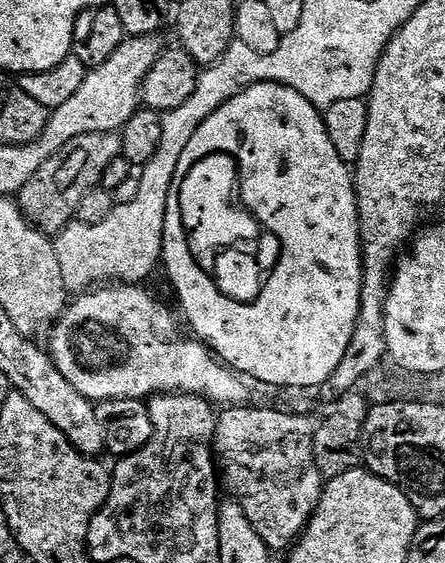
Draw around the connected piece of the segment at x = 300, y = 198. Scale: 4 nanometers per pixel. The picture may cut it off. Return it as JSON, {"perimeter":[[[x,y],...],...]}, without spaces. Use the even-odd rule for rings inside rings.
{"perimeter":[[[271,78],[260,80],[258,84],[248,84],[206,116],[192,132],[179,158],[185,158],[185,154],[197,156],[205,150],[231,150],[231,146],[237,144],[231,132],[209,134],[211,130],[233,130],[233,134],[241,132],[241,166],[247,168],[241,170],[241,188],[249,188],[249,192],[241,190],[241,196],[251,202],[249,206],[259,226],[261,250],[255,246],[255,258],[249,258],[249,262],[207,262],[211,274],[219,280],[211,284],[225,284],[215,288],[221,298],[237,304],[237,314],[227,316],[233,312],[225,312],[225,320],[229,318],[227,322],[211,322],[207,328],[197,330],[207,330],[205,334],[209,334],[209,330],[217,330],[209,326],[219,326],[219,338],[211,338],[208,347],[226,367],[244,378],[272,384],[275,390],[311,390],[307,388],[326,385],[341,358],[345,358],[345,350],[359,323],[363,262],[352,173],[337,150],[333,150],[320,109],[289,86]],[[249,154],[255,156],[253,164],[257,170],[249,170],[249,166],[245,166],[249,162]],[[271,242],[279,242],[281,248],[279,260],[275,260],[273,266],[269,248]]]}

